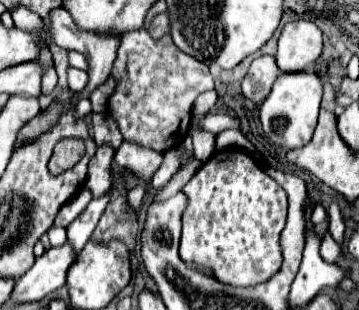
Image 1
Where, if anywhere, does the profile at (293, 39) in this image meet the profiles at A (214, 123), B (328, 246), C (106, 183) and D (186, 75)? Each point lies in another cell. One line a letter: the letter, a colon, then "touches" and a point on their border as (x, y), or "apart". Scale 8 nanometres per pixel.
A: apart
B: apart
C: apart
D: apart

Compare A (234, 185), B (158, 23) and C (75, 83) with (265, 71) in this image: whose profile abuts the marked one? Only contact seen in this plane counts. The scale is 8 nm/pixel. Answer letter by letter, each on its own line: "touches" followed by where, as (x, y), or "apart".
A: apart
B: apart
C: apart

